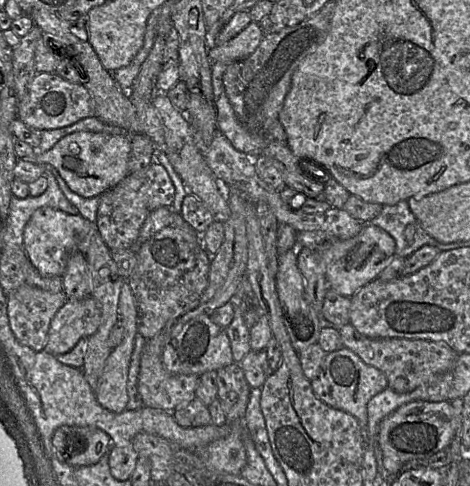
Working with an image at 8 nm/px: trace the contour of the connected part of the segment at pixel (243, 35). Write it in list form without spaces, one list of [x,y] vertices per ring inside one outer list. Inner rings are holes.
[[[251,21],[237,36],[222,45],[208,49],[211,62],[231,63],[250,56],[259,46],[264,32],[258,22]]]

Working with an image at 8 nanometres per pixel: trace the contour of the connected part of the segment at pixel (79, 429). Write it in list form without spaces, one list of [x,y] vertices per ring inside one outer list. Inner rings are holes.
[[[92,426],[59,427],[52,443],[58,459],[74,467],[97,463],[112,447],[111,438]]]

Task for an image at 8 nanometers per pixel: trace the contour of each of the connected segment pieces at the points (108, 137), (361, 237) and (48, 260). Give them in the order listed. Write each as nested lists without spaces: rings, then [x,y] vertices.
[[[78,131],[64,136],[48,151],[38,152],[35,149],[33,157],[22,159],[52,165],[73,192],[84,198],[91,198],[102,195],[129,174],[130,151],[130,135]]]
[[[374,225],[363,227],[352,238],[338,239],[329,248],[320,252],[328,287],[346,297],[351,297],[362,286],[377,278],[394,254],[393,237],[387,231]]]
[[[41,207],[35,210],[25,226],[23,247],[30,263],[41,275],[45,277],[62,276],[68,256],[75,251],[85,254],[97,231],[97,224],[80,214],[72,215],[59,209]]]

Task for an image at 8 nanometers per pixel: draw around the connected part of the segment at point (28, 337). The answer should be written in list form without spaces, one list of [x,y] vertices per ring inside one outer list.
[[[24,283],[6,296],[9,323],[15,337],[36,351],[44,350],[50,323],[67,301],[64,291],[54,293]]]

